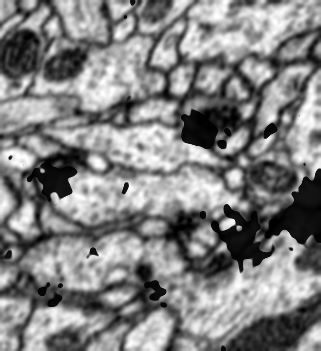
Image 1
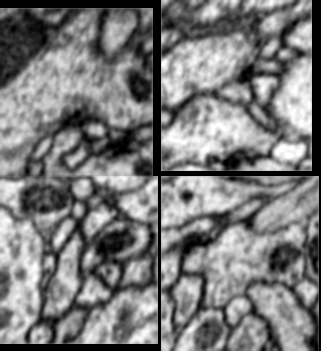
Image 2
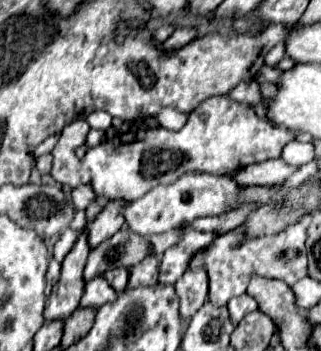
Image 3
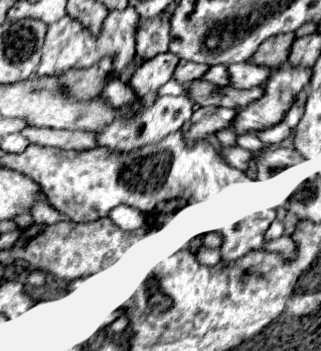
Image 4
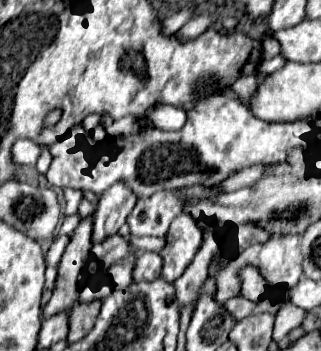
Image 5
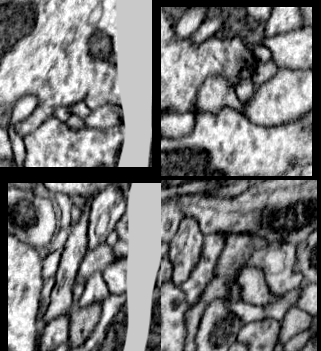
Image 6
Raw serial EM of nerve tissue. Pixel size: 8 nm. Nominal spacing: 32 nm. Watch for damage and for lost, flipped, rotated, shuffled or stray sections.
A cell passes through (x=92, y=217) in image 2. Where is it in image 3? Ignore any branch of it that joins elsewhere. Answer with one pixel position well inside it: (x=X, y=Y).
(x=109, y=222)

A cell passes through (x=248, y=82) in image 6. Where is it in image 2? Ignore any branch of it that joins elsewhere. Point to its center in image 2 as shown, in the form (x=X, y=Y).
(x=239, y=90)

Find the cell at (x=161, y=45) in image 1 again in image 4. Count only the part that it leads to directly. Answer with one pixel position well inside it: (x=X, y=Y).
(x=153, y=37)

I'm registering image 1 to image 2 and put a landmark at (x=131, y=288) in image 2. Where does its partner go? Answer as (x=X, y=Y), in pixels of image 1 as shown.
(x=218, y=67)

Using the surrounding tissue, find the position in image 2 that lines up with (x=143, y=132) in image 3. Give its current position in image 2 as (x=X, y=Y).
(x=135, y=143)

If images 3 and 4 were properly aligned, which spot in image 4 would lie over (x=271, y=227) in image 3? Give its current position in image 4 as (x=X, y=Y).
(x=65, y=81)

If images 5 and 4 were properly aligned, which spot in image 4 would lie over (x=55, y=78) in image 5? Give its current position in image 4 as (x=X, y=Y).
(x=237, y=314)

